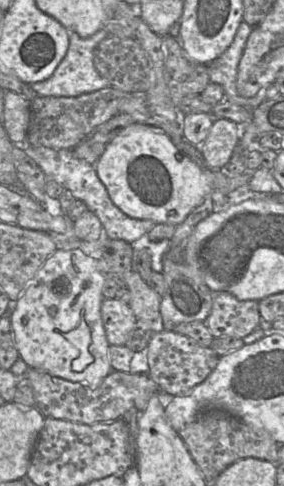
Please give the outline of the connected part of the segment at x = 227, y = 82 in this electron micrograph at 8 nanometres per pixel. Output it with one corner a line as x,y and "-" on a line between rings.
243,20
227,49
218,58
206,64
210,83
217,83
223,87
225,99
250,110
266,100
263,93
246,98
239,95
236,89
238,65
253,28

